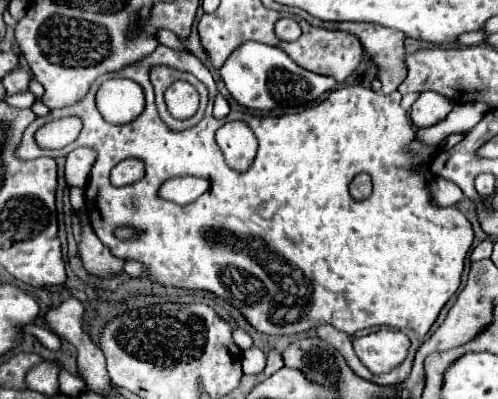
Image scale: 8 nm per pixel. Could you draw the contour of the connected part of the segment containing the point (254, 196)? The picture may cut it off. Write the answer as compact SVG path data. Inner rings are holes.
M158 44L158 48L150 54L150 56L144 56L142 60L134 62L134 64L128 64L124 66L122 70L116 70L116 72L110 72L110 74L104 74L100 78L96 78L88 90L88 94L72 104L72 106L66 106L66 108L58 108L50 110L50 114L42 117L37 117L24 132L22 136L22 142L16 146L16 158L18 160L34 160L34 158L40 158L40 156L50 156L50 158L58 158L58 156L66 156L68 152L72 152L74 148L80 148L80 146L86 146L86 148L92 148L96 152L96 162L94 162L94 168L92 168L92 176L84 188L84 196L86 196L86 212L88 212L88 218L90 218L90 226L94 228L96 236L110 248L110 252L128 262L128 260L134 260L134 262L140 262L144 266L144 274L148 276L150 282L158 284L158 286L174 286L174 288L184 288L184 290L208 290L212 294L216 294L218 298L226 300L228 304L232 304L248 322L250 326L260 332L260 334L270 334L270 336L296 336L296 334L302 334L302 332L308 332L310 328L314 326L320 326L320 324L332 324L334 328L342 330L342 332L356 332L356 330L362 330L362 328L370 328L370 326L390 326L390 328L410 328L416 332L418 340L422 340L426 334L428 334L428 328L436 322L440 310L444 308L444 304L454 296L454 292L458 290L460 286L460 276L462 276L462 270L464 270L464 260L466 260L466 254L472 246L472 240L474 240L474 230L472 230L472 224L468 222L468 218L456 208L436 208L430 204L430 198L428 198L428 184L424 180L424 174L422 174L422 166L424 162L410 152L410 144L414 142L416 138L416 132L412 130L412 122L406 114L406 110L400 106L400 100L402 100L402 94L396 90L388 96L380 94L380 92L372 92L370 88L364 88L364 86L342 86L338 90L332 90L328 94L328 98L320 104L315 104L298 112L298 114L282 114L282 116L254 116L254 114L248 114L248 112L234 112L234 114L228 114L228 118L224 120L216 120L212 116L212 98L216 94L216 84L214 84L214 78L210 74L210 70L188 50L172 50L164 44ZM154 64L166 64L166 66L172 66L182 72L190 72L194 74L196 78L200 78L200 82L204 82L208 88L210 88L210 102L208 102L208 108L206 108L206 114L204 118L184 130L184 132L174 132L170 130L158 116L156 112L156 106L154 106L154 88L148 80L148 70L150 66ZM108 78L130 78L134 82L138 82L142 88L144 88L144 94L148 96L148 110L144 110L144 114L140 118L136 118L132 124L126 124L126 126L114 126L114 124L108 124L96 110L96 104L94 104L94 94L98 90L98 86L108 80ZM70 114L76 114L84 120L84 128L78 136L76 142L68 144L66 148L60 148L60 150L44 150L40 148L36 142L34 142L34 132L38 128L42 127L49 121L54 119L62 118L62 116L70 116ZM226 120L244 120L252 132L256 134L258 138L258 154L252 162L252 166L246 170L246 172L236 172L234 168L230 168L224 160L224 154L220 150L220 146L216 144L214 140L214 134L216 130L226 122ZM128 156L142 156L142 160L146 162L146 178L142 178L140 182L136 184L130 184L130 186L112 186L110 184L110 170L122 162L124 158ZM358 172L368 172L370 176L374 176L374 192L370 198L362 200L362 202L354 202L348 194L348 184L352 182L352 178L358 174ZM180 174L196 174L200 178L208 178L210 180L210 190L206 194L202 194L196 202L188 204L188 206L176 206L172 202L164 202L158 198L158 188L164 180L168 178L174 178L174 176L180 176ZM116 226L134 226L142 232L142 236L138 240L130 240L130 242L122 242L122 240L116 240L114 238L114 228Z

